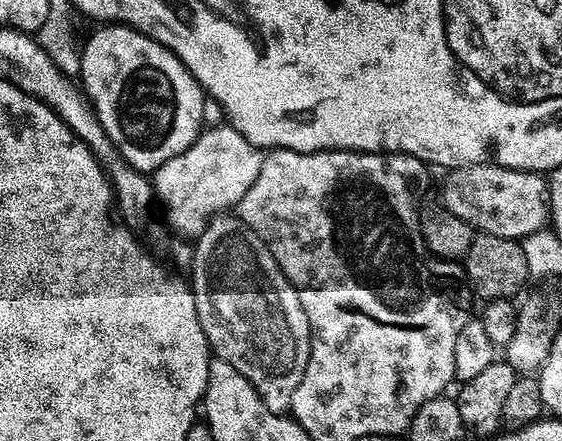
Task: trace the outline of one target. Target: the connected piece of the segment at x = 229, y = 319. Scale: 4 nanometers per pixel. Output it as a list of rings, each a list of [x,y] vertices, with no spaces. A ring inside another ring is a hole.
[[[239,215],[215,216],[195,244],[192,272],[196,277],[190,280],[190,287],[194,292],[198,322],[206,334],[209,349],[219,359],[230,362],[230,366],[234,366],[234,370],[238,370],[238,374],[242,374],[242,378],[246,378],[250,386],[258,390],[268,409],[287,413],[292,407],[294,390],[298,390],[298,382],[302,382],[312,345],[306,310],[302,310],[302,302],[298,302],[294,286],[286,274],[282,274],[278,262],[274,262],[274,254],[270,254],[266,242],[262,242],[262,238],[258,238],[258,234],[250,230],[250,226],[246,226]],[[212,308],[220,320],[212,320]]]

